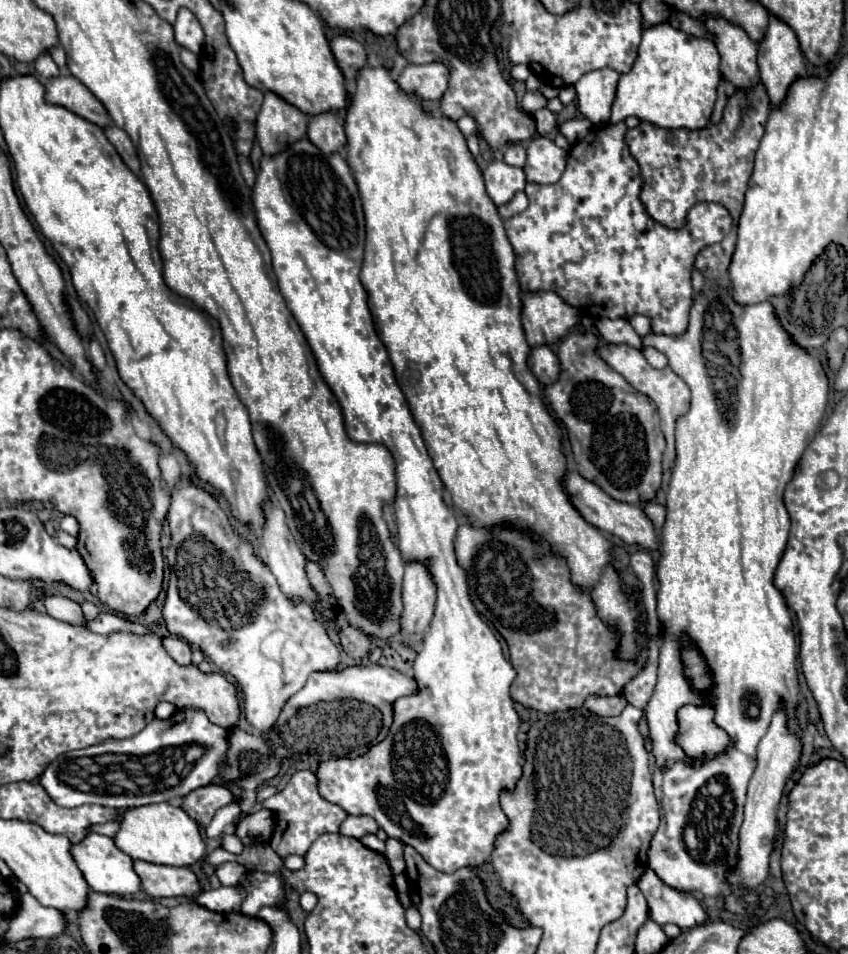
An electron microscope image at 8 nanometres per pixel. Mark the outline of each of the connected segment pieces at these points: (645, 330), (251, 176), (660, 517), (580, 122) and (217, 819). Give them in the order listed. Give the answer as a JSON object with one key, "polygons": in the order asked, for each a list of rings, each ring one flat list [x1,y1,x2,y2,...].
{"polygons":[[[634,315,630,319,630,325,636,329,636,333,640,333,640,337,650,333,650,317,646,317,646,315]],[[238,155,238,165,240,165,240,173,242,173,244,181,252,187,254,185,254,179,256,179,256,173,252,169,252,163,246,159,246,155]],[[646,501,646,503,642,503,642,511,644,511,644,513,646,513,646,517,654,523,656,533,660,533,662,525,664,525,666,509,664,509,660,503,656,503,656,501]],[[568,119,558,127,560,127,560,133,574,145,576,141,586,137,586,133,592,129,592,123,588,119]],[[230,803,230,805,218,809,212,817,212,823,206,827,206,835,208,837,220,837,224,831,228,831,232,827,232,823,236,821,238,815,240,815,238,803]]]}

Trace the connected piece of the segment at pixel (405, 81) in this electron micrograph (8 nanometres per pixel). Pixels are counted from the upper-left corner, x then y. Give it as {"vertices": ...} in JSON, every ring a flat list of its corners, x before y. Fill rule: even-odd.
{"vertices":[[408,63,398,75,398,85,408,93,416,93,420,99,440,99,448,87,448,77,450,71,444,63]]}

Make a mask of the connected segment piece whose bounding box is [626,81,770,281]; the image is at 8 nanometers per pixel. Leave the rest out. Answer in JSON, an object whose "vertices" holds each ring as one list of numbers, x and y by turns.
{"vertices":[[758,81,758,93,748,93,748,89,746,91,738,89,728,99,728,103,724,107,724,117,718,125,710,125,700,131,688,131,688,129,662,129,662,127,656,127,652,123,644,121,638,127,628,129,628,133,626,133,626,145,630,147,632,157,636,157,638,165,642,169,642,179,644,179,642,201,644,201,644,207,652,219,656,219,658,223,662,223,670,229,682,229,686,225,688,211,696,203,714,201,714,203,724,205,730,211,730,215,734,219,734,229,720,243,710,245,704,251,700,251,700,255,696,257,696,263,694,263,696,269,700,269,704,273,704,277,708,277,710,281,724,281,726,279,726,271,730,267,732,253,736,247,736,221,738,221,742,207,744,207,744,193,748,189,748,179,752,175,754,153,756,153,758,143,764,135,764,125,766,125,768,113,770,113,770,101,768,101,764,85]]}

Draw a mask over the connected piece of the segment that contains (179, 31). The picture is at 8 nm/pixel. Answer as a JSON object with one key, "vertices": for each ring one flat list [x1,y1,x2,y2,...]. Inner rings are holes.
{"vertices":[[188,9,178,11,178,19,174,23,174,35,178,45,190,49,192,53,200,53,204,45,204,31,194,13,190,13]]}

